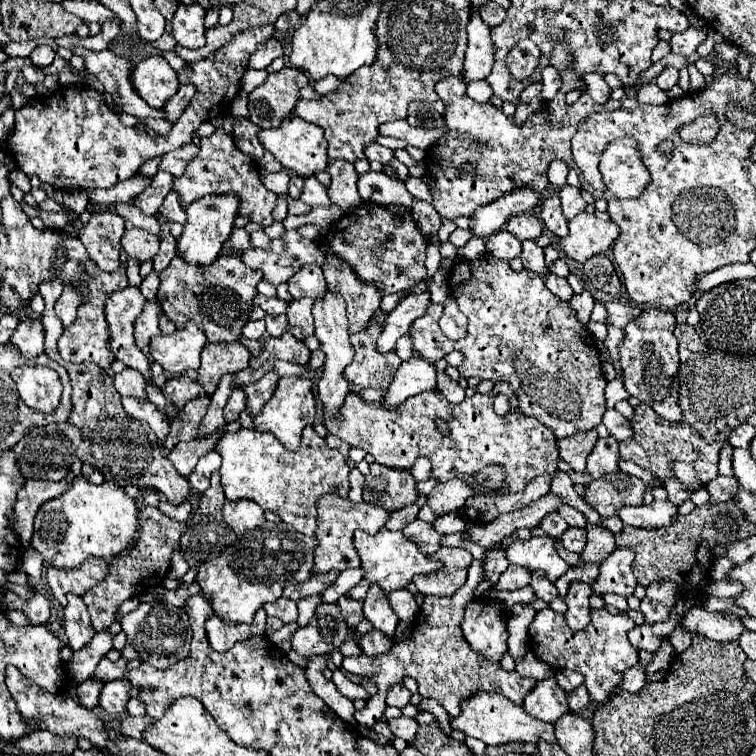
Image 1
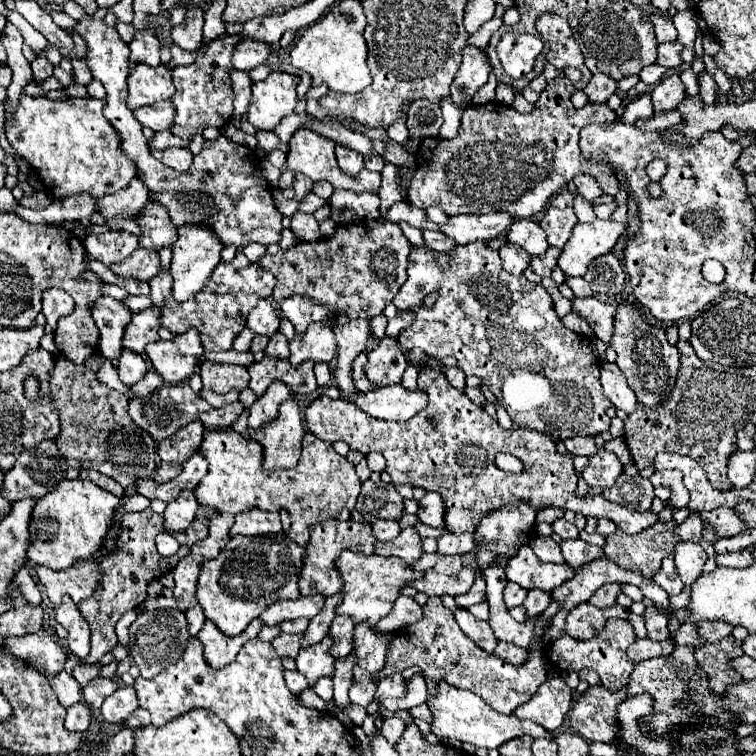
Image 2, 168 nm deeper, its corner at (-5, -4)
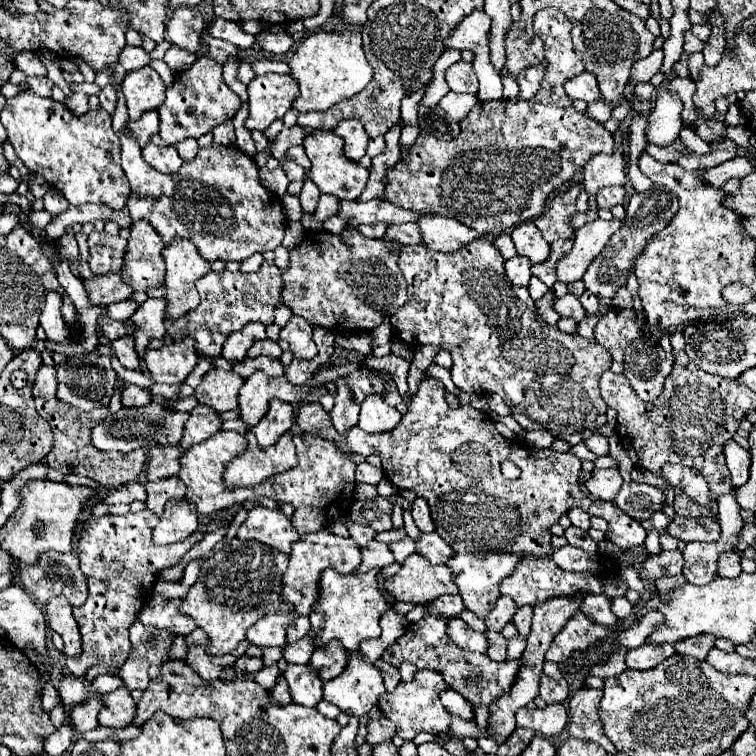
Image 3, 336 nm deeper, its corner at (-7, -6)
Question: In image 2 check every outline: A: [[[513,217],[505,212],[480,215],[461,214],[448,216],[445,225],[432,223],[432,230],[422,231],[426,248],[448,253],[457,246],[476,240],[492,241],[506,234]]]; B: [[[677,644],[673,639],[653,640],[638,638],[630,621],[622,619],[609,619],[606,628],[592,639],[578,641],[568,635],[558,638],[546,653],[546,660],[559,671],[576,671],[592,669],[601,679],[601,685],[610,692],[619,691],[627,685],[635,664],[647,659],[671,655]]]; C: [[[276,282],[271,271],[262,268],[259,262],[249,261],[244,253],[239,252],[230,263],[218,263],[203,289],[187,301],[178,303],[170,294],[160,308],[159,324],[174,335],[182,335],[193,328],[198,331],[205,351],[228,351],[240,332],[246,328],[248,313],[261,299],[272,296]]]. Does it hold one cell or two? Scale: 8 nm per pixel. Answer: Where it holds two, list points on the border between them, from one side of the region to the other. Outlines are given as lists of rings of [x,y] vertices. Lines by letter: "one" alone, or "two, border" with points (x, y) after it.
A: two, border (432, 230), (443, 232), (456, 246)
B: two, border (636, 637), (626, 649), (627, 655), (635, 663)
C: one

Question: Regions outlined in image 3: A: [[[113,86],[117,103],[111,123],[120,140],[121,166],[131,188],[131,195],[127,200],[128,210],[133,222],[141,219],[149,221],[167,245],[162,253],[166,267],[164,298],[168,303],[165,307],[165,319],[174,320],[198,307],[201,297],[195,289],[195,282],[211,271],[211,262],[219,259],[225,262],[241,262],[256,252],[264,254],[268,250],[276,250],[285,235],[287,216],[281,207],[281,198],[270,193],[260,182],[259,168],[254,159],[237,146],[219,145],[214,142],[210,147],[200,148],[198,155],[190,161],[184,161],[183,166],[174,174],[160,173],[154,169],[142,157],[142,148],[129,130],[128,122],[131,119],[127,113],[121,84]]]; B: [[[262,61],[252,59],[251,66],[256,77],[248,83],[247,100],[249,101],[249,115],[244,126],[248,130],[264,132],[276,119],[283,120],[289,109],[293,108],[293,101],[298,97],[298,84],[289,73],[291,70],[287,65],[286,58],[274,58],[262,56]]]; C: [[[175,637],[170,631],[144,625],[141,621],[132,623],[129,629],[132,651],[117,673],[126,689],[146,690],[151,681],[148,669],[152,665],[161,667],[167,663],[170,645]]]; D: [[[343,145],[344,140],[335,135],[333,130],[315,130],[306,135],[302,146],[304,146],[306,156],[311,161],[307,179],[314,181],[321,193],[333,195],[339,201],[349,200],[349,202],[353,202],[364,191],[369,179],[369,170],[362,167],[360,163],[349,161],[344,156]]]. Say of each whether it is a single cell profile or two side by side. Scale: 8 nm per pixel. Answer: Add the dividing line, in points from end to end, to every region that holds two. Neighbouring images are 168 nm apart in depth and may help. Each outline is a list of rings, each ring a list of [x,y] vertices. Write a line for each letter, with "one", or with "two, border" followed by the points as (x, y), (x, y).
A: two, border (167, 246), (175, 237), (188, 238), (195, 245), (196, 249), (210, 262)
B: two, border (289, 74), (266, 72), (256, 76)
C: one
D: one

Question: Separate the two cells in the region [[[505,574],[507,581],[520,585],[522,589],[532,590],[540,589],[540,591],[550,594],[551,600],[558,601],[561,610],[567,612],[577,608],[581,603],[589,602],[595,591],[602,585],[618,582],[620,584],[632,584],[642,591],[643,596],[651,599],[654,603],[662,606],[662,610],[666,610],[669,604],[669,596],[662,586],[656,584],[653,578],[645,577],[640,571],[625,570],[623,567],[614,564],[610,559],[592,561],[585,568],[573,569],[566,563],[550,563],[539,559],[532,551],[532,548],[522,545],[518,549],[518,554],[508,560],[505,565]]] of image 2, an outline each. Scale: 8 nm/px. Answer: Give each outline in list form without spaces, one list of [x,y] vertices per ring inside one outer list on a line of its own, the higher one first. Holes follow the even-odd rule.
[[[522,545],[518,554],[508,560],[505,565],[507,581],[520,585],[522,589],[540,591],[550,594],[565,581],[575,575],[575,569],[566,563],[550,563],[539,559],[532,548]]]
[[[603,558],[602,560],[592,561],[589,565],[585,565],[585,568],[575,569],[575,575],[569,581],[565,581],[562,585],[559,585],[557,589],[553,589],[550,593],[551,600],[558,601],[561,610],[567,612],[571,609],[577,608],[577,605],[581,603],[589,602],[590,597],[593,597],[595,591],[602,587],[602,585],[618,582],[620,584],[632,584],[638,587],[642,591],[643,596],[651,599],[654,603],[662,606],[662,610],[666,610],[669,604],[669,596],[666,590],[662,586],[656,584],[653,578],[645,577],[645,574],[641,574],[640,571],[625,570],[623,567],[614,564],[610,559]]]

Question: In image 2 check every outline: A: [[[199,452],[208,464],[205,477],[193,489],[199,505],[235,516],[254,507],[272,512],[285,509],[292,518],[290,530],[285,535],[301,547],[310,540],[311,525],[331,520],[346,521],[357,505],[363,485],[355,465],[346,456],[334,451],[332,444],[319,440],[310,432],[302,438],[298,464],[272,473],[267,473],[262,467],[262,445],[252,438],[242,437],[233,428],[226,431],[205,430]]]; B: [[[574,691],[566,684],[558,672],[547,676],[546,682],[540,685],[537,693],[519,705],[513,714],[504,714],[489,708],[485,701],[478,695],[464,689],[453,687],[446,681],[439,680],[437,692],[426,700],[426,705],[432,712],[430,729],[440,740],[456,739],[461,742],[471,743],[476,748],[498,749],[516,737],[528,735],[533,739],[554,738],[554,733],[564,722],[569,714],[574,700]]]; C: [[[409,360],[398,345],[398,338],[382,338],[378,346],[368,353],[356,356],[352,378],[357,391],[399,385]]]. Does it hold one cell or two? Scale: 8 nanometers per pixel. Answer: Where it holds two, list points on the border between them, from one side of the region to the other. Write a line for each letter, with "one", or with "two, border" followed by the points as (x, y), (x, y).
A: one
B: two, border (513, 714), (518, 718), (532, 720), (553, 733)
C: two, border (367, 353), (362, 371), (366, 379), (375, 387)

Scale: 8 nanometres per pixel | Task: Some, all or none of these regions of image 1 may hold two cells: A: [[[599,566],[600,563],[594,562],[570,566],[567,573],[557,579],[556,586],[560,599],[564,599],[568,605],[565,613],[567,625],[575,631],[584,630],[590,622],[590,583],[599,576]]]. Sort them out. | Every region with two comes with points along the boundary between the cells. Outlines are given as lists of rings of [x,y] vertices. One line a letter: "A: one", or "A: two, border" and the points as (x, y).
A: two, border (589, 583), (573, 580), (568, 585), (563, 595), (564, 598)

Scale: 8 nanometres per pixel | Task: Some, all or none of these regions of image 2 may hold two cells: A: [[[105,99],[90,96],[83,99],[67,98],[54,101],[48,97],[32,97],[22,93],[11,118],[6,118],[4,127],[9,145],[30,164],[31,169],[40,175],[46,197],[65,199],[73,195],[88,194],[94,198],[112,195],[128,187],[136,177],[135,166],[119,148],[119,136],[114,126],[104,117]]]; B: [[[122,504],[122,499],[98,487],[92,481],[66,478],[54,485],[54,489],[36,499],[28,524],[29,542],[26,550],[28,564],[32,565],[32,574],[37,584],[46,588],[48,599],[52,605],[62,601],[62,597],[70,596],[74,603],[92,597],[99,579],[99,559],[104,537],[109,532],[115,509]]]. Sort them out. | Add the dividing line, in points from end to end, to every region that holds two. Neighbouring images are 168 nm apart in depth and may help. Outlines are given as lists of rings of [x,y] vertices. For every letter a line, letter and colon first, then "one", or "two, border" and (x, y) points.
A: one
B: two, border (98, 559), (96, 557), (78, 559), (69, 566), (58, 570), (43, 564), (32, 566)

